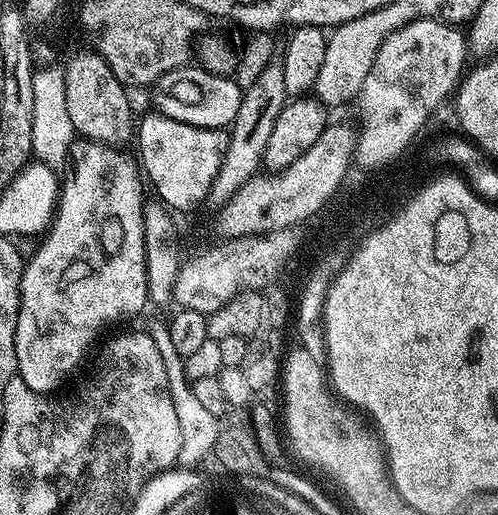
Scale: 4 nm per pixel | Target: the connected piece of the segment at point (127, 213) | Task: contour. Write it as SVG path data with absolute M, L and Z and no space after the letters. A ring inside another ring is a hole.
M87 139L73 140L72 145L70 148L68 148L68 161L70 162L70 164L67 166L67 169L69 168L68 178L66 178L65 181L63 178L62 188L58 193L58 212L52 217L46 232L43 234L42 239L44 239L44 242L42 242L41 245L37 247L36 254L34 254L32 258L30 256L27 258L26 264L24 266L24 274L20 280L20 310L18 311L18 323L16 324L16 372L18 376L20 376L21 379L23 379L23 381L26 383L26 387L30 387L39 393L51 394L53 391L59 390L56 388L58 388L59 385L67 379L68 372L70 372L71 369L83 359L84 352L86 352L88 349L88 344L90 344L91 341L94 340L95 337L107 327L107 325L112 325L115 323L115 321L124 321L127 319L127 317L132 317L135 315L135 313L142 312L144 305L147 306L149 304L148 280L146 279L146 263L144 262L144 211L146 208L146 202L144 202L144 189L146 190L146 185L142 180L142 173L138 168L137 162L133 160L133 158L132 162L131 159L123 153L124 151L125 150L123 148L113 147L112 145L104 145L98 141L90 141Z

